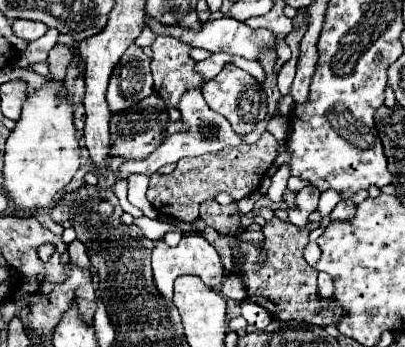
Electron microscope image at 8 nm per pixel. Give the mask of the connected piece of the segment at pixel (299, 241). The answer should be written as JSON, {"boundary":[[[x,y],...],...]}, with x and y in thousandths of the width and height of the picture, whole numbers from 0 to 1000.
{"boundary":[[[674,625],[644,654],[654,677],[649,718],[659,723],[659,746],[654,752],[625,746],[625,752],[605,752],[585,764],[585,787],[610,839],[610,856],[605,856],[610,867],[654,885],[669,902],[669,914],[689,925],[738,919],[748,931],[773,931],[788,942],[837,931],[837,919],[852,902],[847,879],[837,879],[832,867],[817,867],[812,885],[793,885],[788,839],[783,839],[783,781],[768,764],[758,764],[758,752],[748,746],[748,718],[763,695],[763,671],[783,654],[788,643],[763,643],[753,660],[738,660],[709,637],[694,637],[689,625]]]}

